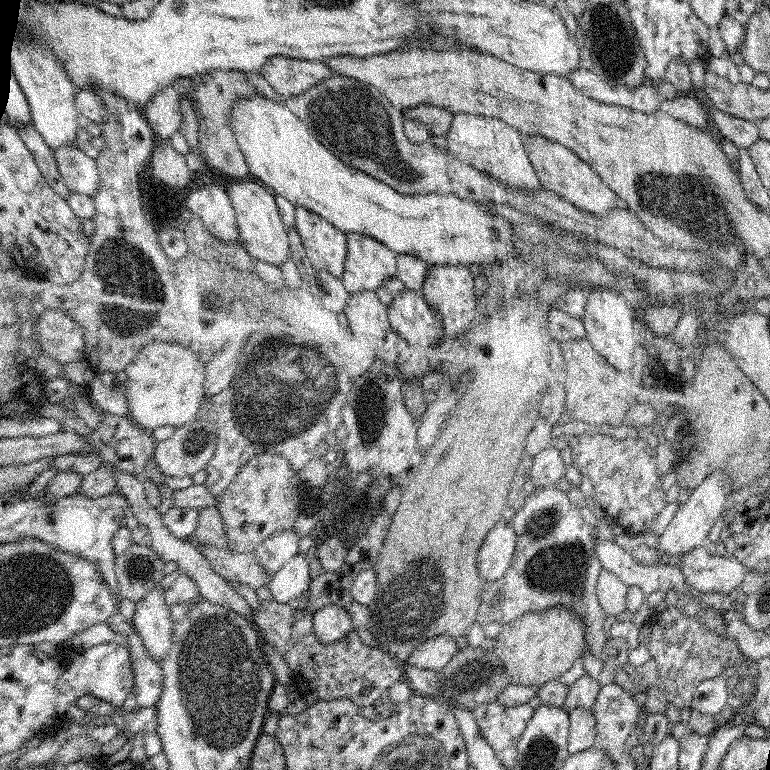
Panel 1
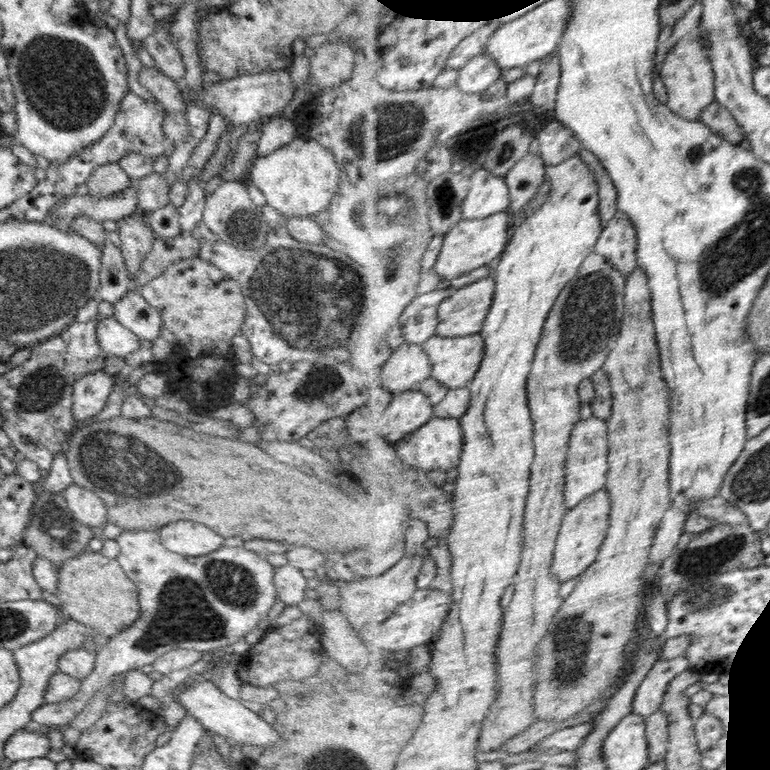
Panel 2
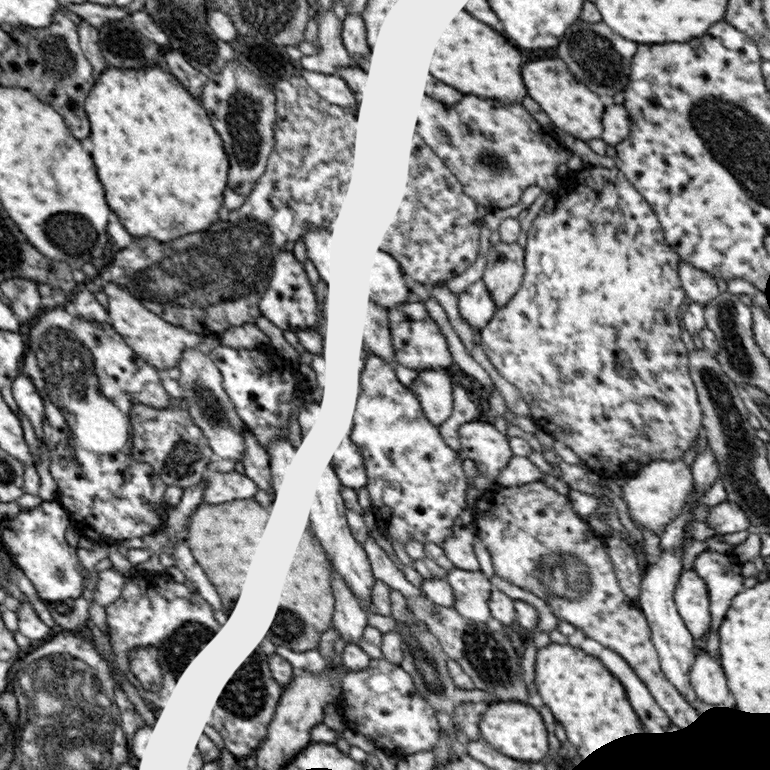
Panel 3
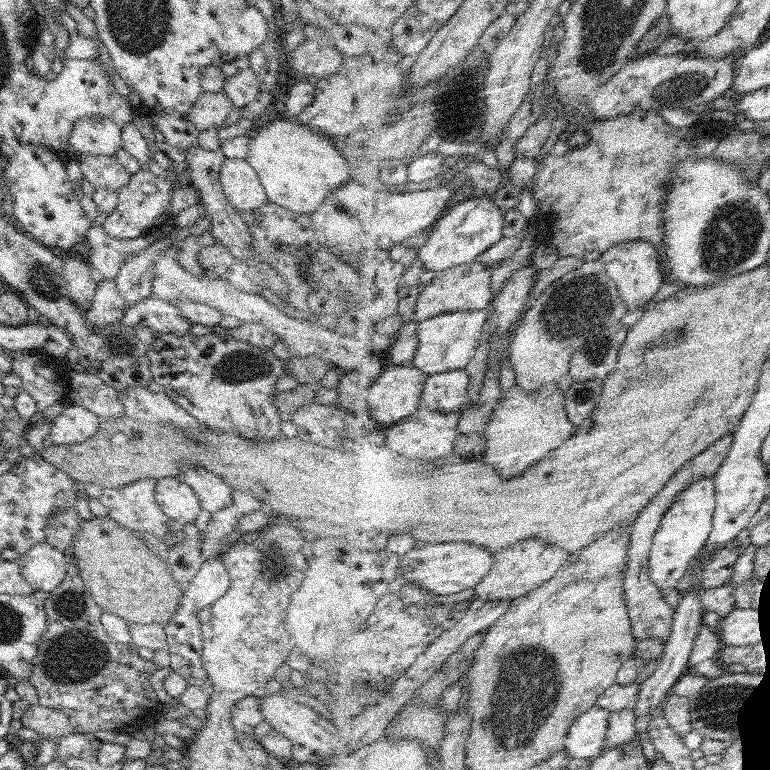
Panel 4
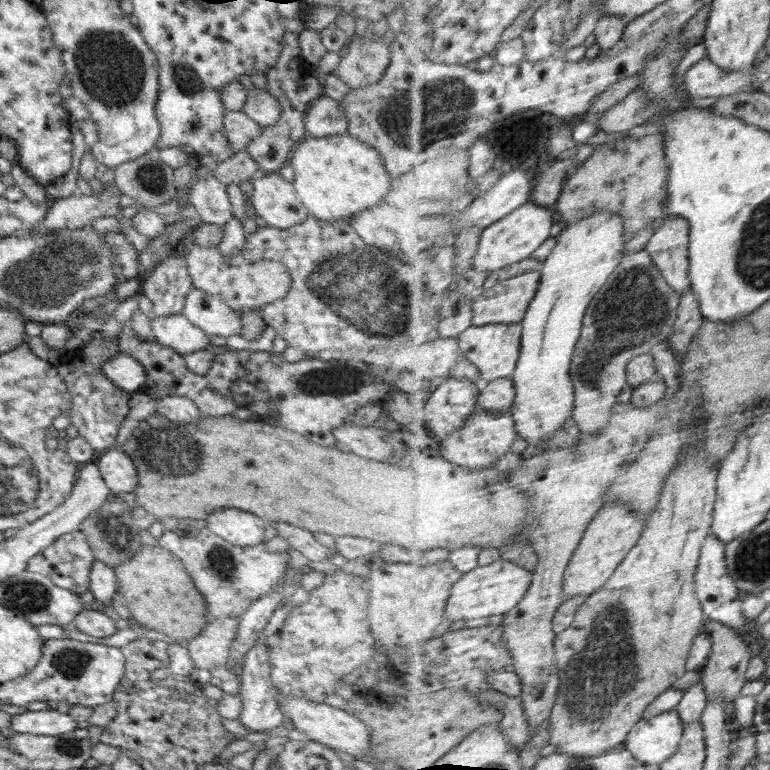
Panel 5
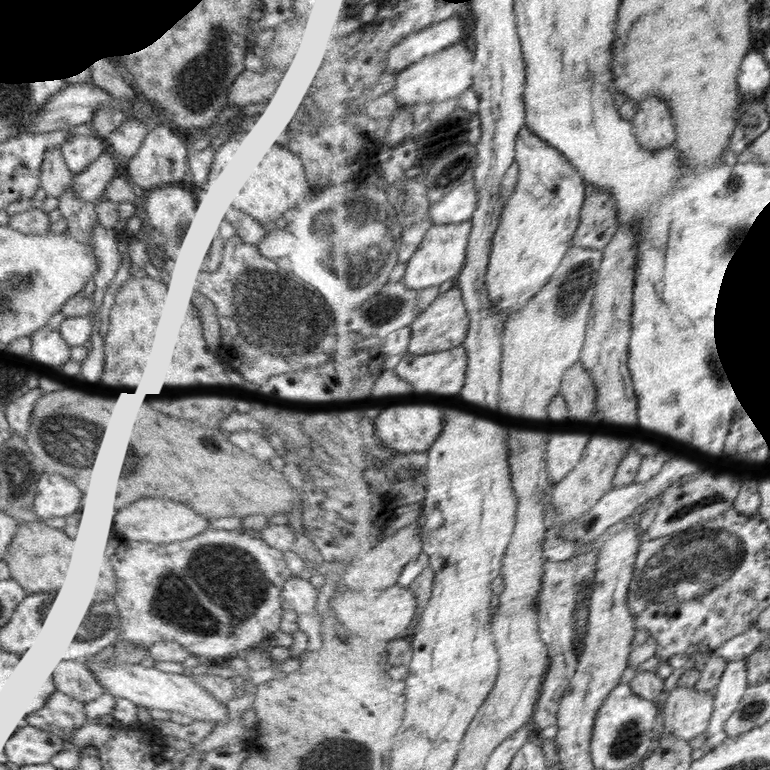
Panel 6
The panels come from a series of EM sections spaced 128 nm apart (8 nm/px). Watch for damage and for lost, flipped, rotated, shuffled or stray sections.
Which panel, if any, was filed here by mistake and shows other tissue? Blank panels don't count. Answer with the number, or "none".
3

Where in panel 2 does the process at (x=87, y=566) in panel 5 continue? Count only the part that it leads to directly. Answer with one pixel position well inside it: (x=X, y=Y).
(x=10, y=581)

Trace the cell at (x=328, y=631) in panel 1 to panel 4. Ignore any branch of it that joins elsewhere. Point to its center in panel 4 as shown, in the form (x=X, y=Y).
(x=51, y=338)

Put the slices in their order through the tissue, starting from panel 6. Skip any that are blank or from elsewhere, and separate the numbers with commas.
6, 2, 1, 5, 4

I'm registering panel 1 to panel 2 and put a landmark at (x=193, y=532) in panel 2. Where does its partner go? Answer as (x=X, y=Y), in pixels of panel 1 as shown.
(x=487, y=548)

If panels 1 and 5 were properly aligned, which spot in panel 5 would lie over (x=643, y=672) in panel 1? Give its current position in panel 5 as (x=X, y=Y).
(x=140, y=688)

